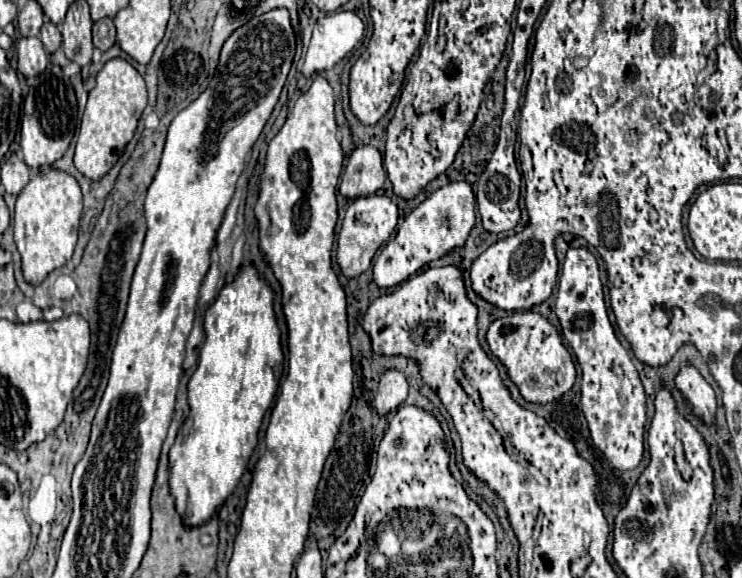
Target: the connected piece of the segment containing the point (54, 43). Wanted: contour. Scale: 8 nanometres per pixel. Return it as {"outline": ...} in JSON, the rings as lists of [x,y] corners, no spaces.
{"outline":[[[45,20],[39,38],[41,38],[47,54],[53,54],[53,52],[59,50],[59,46],[61,46],[61,32],[59,32],[59,28],[57,28],[53,22],[49,22],[49,20]]]}

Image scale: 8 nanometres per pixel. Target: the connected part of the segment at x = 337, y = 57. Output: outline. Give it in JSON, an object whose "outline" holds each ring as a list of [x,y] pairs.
{"outline":[[[337,12],[319,18],[305,56],[303,76],[311,78],[323,70],[331,70],[357,46],[361,38],[363,22],[355,12]]]}

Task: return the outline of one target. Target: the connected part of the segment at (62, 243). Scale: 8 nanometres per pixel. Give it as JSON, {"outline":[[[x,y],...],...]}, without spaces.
{"outline":[[[47,168],[31,178],[29,184],[23,188],[15,204],[13,232],[17,250],[21,254],[21,270],[27,284],[39,286],[53,270],[71,260],[79,234],[81,208],[81,188],[77,180],[61,170]]]}

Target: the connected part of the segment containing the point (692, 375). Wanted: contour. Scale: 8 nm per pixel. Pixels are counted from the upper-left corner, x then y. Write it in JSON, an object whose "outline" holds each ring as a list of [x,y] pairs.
{"outline":[[[687,366],[687,368],[681,368],[677,378],[677,388],[687,396],[687,400],[691,402],[695,414],[703,416],[703,420],[707,424],[713,424],[715,422],[715,408],[717,408],[717,402],[715,402],[715,392],[713,388],[703,380],[703,376]]]}

